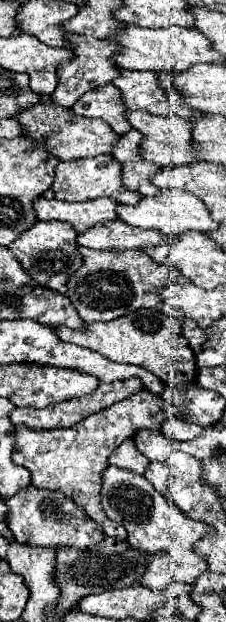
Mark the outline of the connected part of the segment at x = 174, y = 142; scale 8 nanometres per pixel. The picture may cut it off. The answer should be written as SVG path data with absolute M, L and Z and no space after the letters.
M147 111L127 113L127 119L137 131L141 131L145 135L143 145L141 145L141 157L143 159L153 161L161 167L171 165L171 163L173 165L185 165L185 163L199 161L193 155L193 137L191 137L191 131L189 131L189 119L183 119L183 117L177 117L177 115L169 115L169 117L151 115Z

